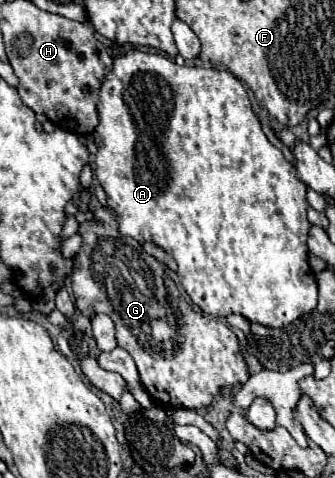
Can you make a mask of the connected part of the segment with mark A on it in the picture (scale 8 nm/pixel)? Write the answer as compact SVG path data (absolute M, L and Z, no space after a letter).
M129 51L117 55L113 59L113 67L105 73L105 79L99 89L99 125L93 133L97 155L95 155L95 173L101 187L107 193L107 207L115 215L119 223L119 233L123 237L133 237L139 243L151 241L163 247L173 259L177 261L179 281L185 287L191 301L201 307L205 313L213 317L227 317L231 313L243 315L251 323L259 323L265 327L285 327L301 317L305 311L313 311L317 305L317 283L315 275L311 275L311 267L307 263L307 191L305 183L297 179L295 167L283 157L283 153L269 143L265 133L261 131L261 123L257 115L251 111L251 103L243 85L229 73L219 69L205 69L205 67L187 67L177 65L173 59L163 57L161 53L143 53L143 51Z

